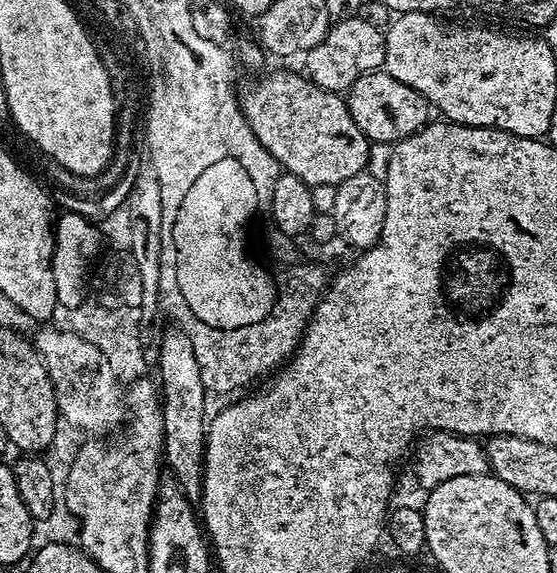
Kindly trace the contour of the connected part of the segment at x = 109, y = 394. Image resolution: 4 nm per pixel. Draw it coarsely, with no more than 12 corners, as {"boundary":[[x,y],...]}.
{"boundary":[[32,335],[61,418],[90,437],[128,415],[119,372],[96,344]]}

